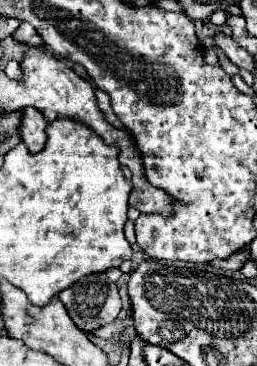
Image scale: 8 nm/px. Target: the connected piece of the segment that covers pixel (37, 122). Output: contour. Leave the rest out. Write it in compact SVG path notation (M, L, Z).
M24 108L18 134L30 154L36 154L44 148L44 144L46 144L44 128L46 128L46 122L44 122L42 114L38 114L34 108Z

